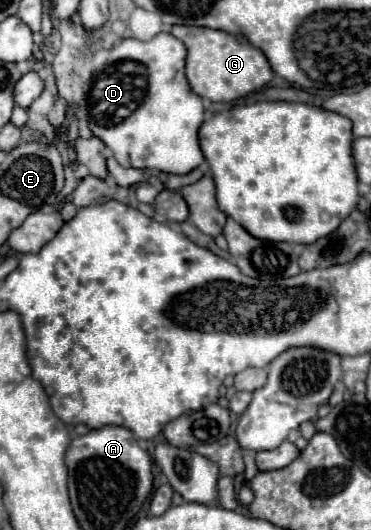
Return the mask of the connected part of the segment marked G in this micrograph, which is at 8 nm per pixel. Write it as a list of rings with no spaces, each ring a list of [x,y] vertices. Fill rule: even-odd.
[[[181,24],[173,26],[171,34],[179,38],[187,48],[185,76],[189,80],[191,90],[201,98],[209,98],[213,102],[231,102],[241,96],[247,96],[249,92],[261,90],[273,78],[273,70],[265,54],[249,42],[239,42],[229,32]]]

